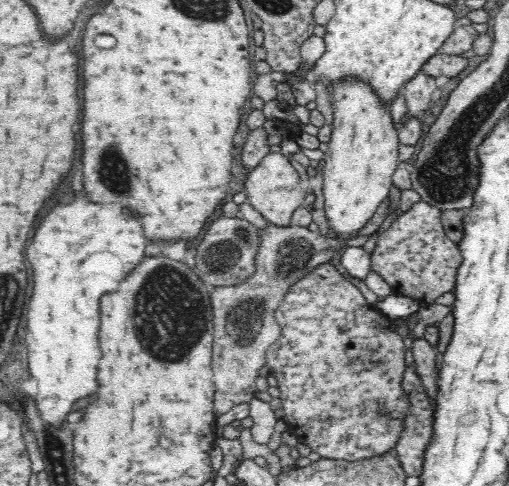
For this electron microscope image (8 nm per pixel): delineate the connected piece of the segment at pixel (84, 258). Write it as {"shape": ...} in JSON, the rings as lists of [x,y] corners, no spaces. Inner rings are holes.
{"shape":[[[72,192],[74,198],[68,202],[58,200],[48,212],[42,216],[36,234],[26,248],[26,258],[32,270],[32,294],[28,302],[28,328],[26,328],[26,344],[28,344],[28,362],[30,374],[38,383],[36,407],[46,423],[58,427],[72,404],[96,390],[96,370],[100,362],[98,348],[98,328],[100,328],[100,296],[106,292],[118,290],[120,282],[136,262],[144,256],[146,238],[140,220],[128,212],[122,204],[116,202],[90,202],[84,192]]]}

